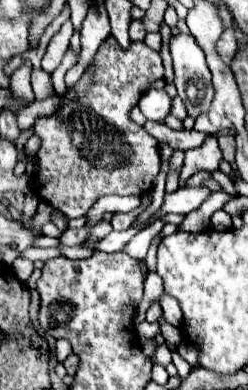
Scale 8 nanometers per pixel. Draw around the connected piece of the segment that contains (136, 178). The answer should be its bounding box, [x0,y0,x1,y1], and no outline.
[33,35,163,219]

